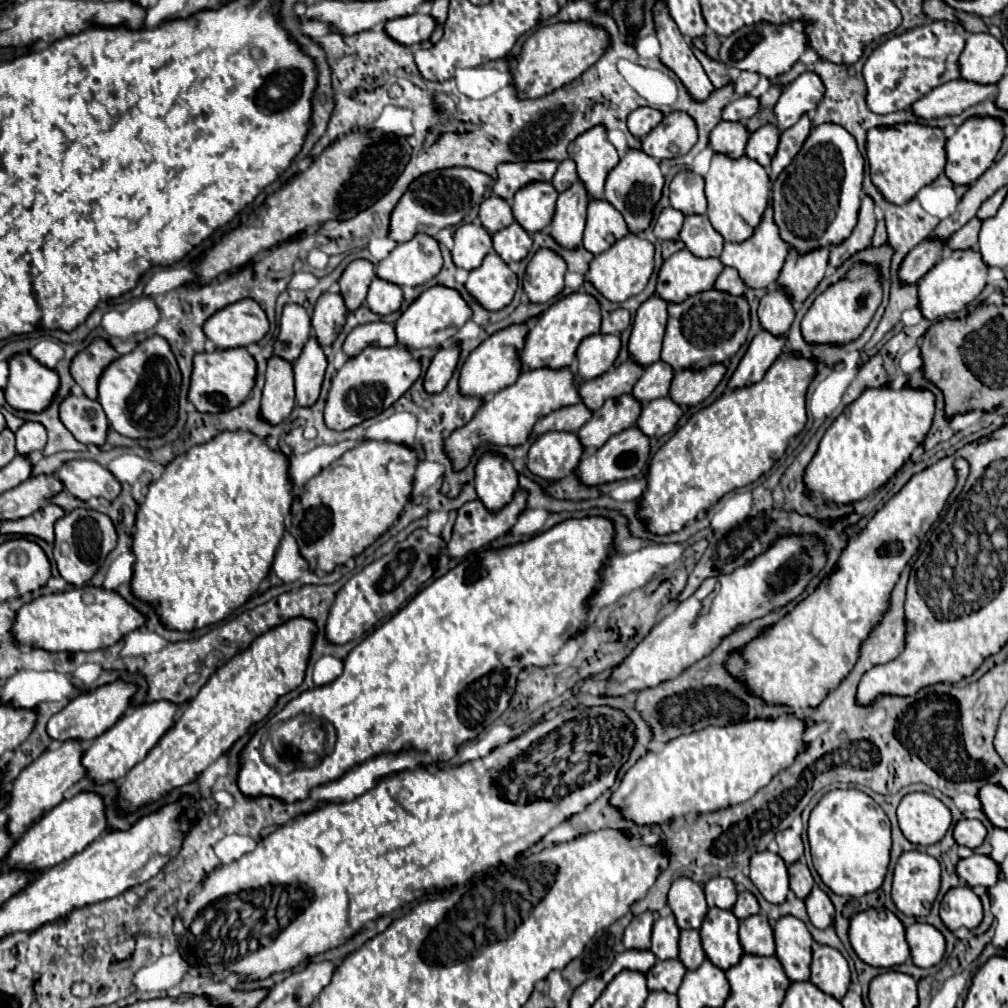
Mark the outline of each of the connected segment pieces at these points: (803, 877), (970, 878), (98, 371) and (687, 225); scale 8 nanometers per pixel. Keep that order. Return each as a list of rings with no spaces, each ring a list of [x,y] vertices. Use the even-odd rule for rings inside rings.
[[[800,858],[798,862],[794,862],[792,866],[788,866],[788,874],[790,874],[790,890],[798,896],[798,898],[806,898],[814,886],[812,874],[806,866],[806,862]]]
[[[972,854],[970,858],[964,858],[956,866],[956,874],[960,880],[964,880],[970,888],[974,886],[994,886],[998,882],[998,864],[990,856]]]
[[[94,340],[86,350],[78,352],[72,360],[72,378],[92,400],[98,400],[98,380],[108,364],[118,360],[118,352],[106,340]]]
[[[686,216],[680,240],[698,258],[720,258],[724,238],[712,228],[708,216]]]

